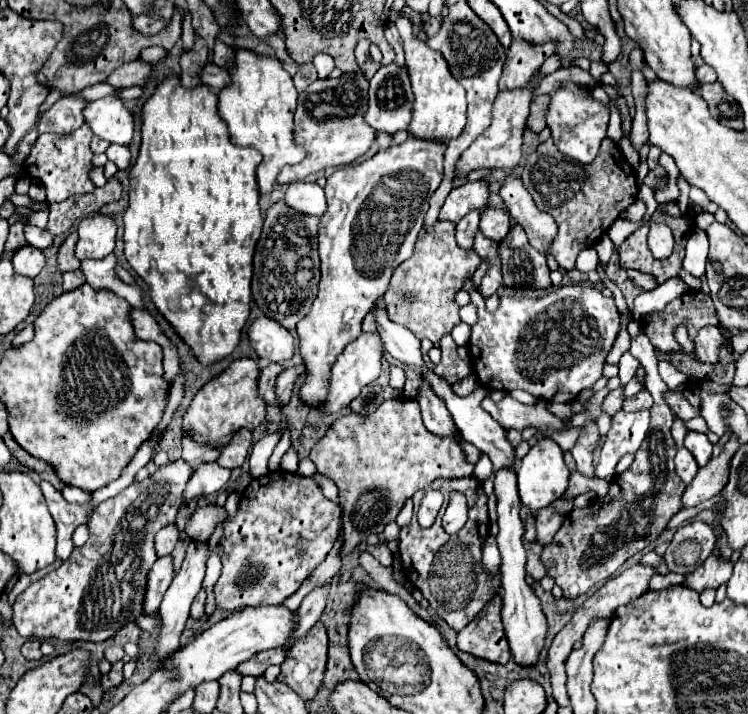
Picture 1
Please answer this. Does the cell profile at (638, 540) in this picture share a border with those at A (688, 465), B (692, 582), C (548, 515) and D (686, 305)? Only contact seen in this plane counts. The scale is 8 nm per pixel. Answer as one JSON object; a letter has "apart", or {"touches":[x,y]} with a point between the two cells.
{"A":{"touches":[675,470]},"B":"apart","C":{"touches":[555,532]},"D":{"touches":[649,339]}}

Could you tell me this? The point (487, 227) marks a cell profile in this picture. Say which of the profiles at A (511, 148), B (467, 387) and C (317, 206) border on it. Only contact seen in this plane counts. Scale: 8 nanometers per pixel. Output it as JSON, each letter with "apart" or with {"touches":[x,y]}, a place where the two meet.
{"A":"apart","B":"apart","C":"apart"}

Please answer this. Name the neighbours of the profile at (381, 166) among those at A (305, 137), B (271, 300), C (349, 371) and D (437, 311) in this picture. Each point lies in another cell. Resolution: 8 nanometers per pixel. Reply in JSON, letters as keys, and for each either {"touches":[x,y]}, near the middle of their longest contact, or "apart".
{"A":{"touches":[344,165]},"B":{"touches":[320,274]},"C":{"touches":[333,364]},"D":{"touches":[401,263]}}

